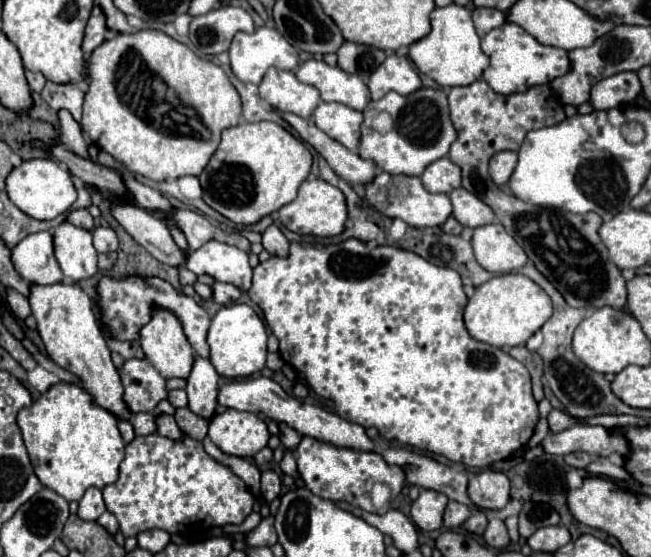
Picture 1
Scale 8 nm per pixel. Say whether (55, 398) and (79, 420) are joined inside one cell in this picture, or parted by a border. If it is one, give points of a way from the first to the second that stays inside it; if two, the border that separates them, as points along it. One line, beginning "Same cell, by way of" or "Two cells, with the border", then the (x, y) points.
Same cell, by way of (69, 411)

